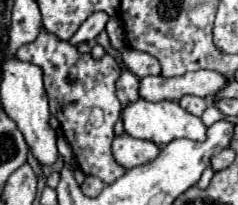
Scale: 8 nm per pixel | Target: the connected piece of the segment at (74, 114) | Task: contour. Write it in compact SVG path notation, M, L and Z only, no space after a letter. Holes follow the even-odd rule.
M44 27L32 43L22 45L16 51L16 57L42 67L44 87L50 99L50 115L58 119L80 169L86 175L100 177L104 183L114 183L124 175L124 167L118 165L112 155L114 125L122 113L122 105L116 99L116 79L120 77L122 69L116 59L104 55L102 59L94 61L90 55L80 55L76 47L72 47L68 41L56 39L52 33L44 31ZM96 109L102 111L102 119L96 119Z

